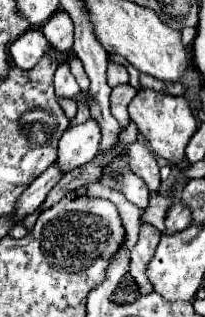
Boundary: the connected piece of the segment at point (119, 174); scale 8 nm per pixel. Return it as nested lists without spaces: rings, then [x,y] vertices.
[[[121,154],[119,158],[115,158],[111,164],[107,164],[105,168],[111,168],[109,174],[103,174],[99,176],[99,184],[103,186],[109,186],[117,192],[121,192],[129,202],[133,202],[135,206],[139,208],[145,208],[149,204],[149,190],[147,190],[147,184],[135,176],[131,172],[131,166],[129,166],[129,156],[127,154]]]

